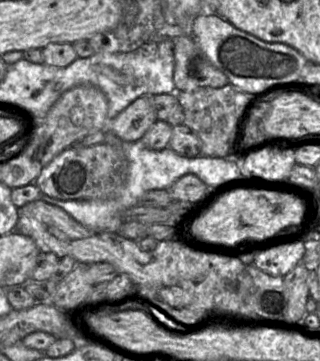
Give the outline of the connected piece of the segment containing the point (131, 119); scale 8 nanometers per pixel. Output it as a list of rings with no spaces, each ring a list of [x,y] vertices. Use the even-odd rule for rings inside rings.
[[[142,96],[110,120],[107,130],[120,140],[139,141],[156,121],[157,117],[150,97]]]

